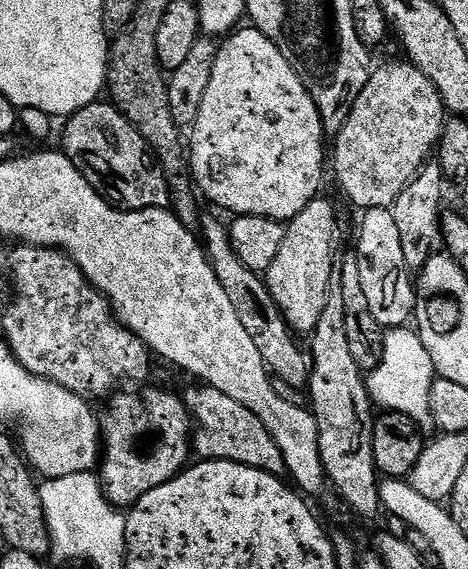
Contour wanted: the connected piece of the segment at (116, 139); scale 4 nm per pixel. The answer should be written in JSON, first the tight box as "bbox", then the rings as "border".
{"bbox":[63,103,170,209],"border":[[[94,103],[77,110],[72,117],[64,122],[65,125],[65,146],[63,152],[66,157],[79,167],[79,171],[95,187],[95,191],[111,205],[118,209],[156,209],[170,204],[169,200],[169,178],[161,170],[157,157],[153,154],[149,144],[139,135],[139,131],[132,123],[121,114],[117,106],[112,103]]]}

